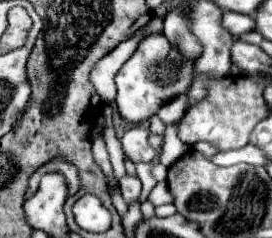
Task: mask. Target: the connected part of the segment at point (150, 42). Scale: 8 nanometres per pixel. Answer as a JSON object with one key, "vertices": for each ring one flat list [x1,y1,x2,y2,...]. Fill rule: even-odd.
{"vertices":[[152,34,144,38,138,50,130,56,130,60,120,68,116,76,116,86,118,86,116,104,120,116,132,124,150,120,162,108,162,104,170,102,174,96,178,96,190,86,192,70,194,64,182,60,182,56,174,48,170,48,164,34]]}

